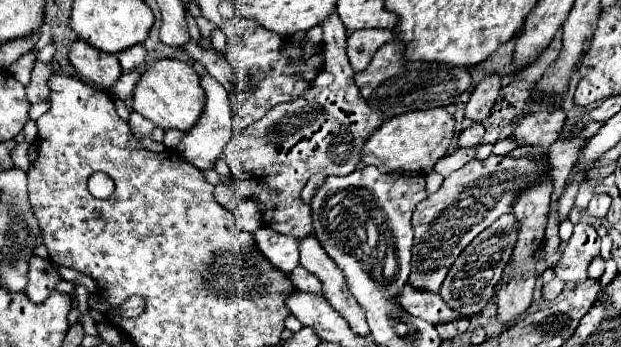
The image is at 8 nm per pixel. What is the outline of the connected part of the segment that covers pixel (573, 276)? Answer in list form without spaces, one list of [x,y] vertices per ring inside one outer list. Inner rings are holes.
[[[588,223],[574,225],[574,233],[562,251],[560,261],[554,265],[556,277],[564,283],[582,283],[588,279],[588,265],[600,253],[600,237]]]

